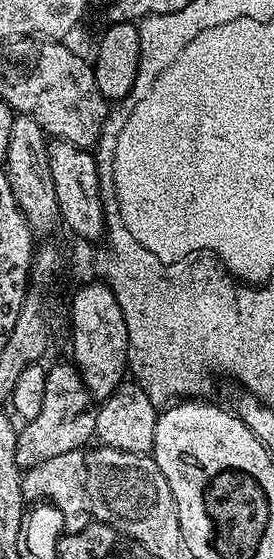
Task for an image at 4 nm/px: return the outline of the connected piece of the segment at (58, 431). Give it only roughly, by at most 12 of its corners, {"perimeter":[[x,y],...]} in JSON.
{"perimeter":[[70,363],[46,370],[44,411],[18,429],[31,469],[89,446],[96,402]]}

